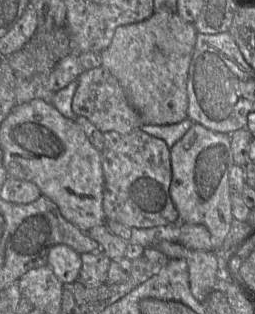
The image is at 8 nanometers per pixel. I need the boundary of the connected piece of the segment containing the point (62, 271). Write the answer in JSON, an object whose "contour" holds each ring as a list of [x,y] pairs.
{"contour":[[[57,244],[49,249],[47,265],[51,267],[58,280],[66,284],[78,280],[82,262],[80,254],[71,247]]]}

